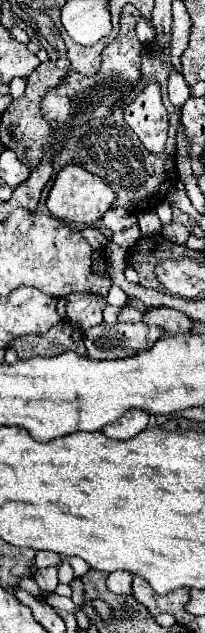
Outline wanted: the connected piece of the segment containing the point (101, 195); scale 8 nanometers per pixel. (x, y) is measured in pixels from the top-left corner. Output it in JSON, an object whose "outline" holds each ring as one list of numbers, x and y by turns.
{"outline":[[68,164,66,168,62,168,56,174,54,186,46,198,46,206,48,206,50,214,56,216,58,220,76,222,76,224,94,224,106,214,106,210,112,206,114,198,116,198,114,192,110,190,110,186,106,186,106,182,102,178,94,176,80,164]]}

